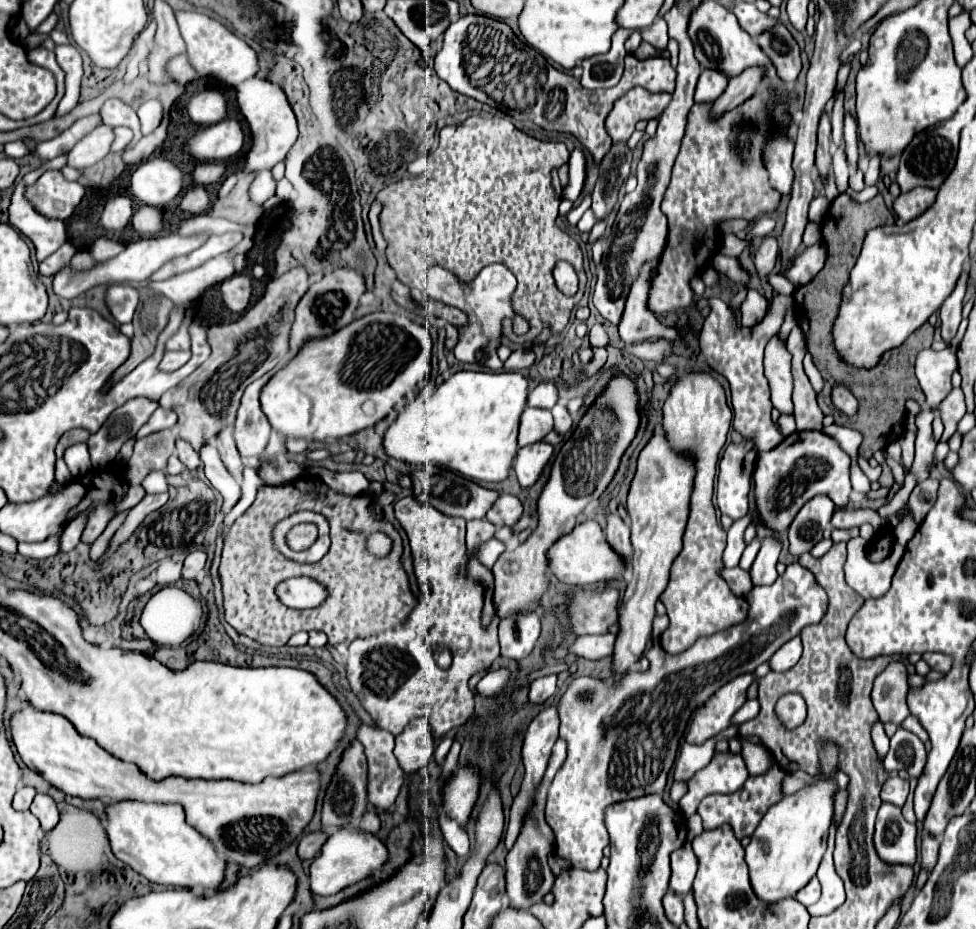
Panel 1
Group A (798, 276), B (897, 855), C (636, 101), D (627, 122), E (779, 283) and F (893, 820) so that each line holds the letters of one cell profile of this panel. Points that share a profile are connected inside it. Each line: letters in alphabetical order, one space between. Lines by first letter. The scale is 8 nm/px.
A
B F
C D
E

